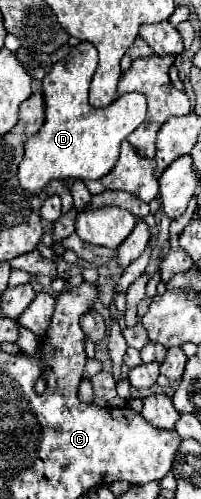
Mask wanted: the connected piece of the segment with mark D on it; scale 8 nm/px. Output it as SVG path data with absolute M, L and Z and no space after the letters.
M80 42L78 44L78 56L68 56L62 62L56 62L52 66L52 72L44 78L42 82L42 92L46 98L46 122L44 126L28 138L26 142L26 154L24 160L18 166L18 182L20 186L30 192L30 194L40 194L44 190L44 186L52 180L100 180L102 176L106 176L114 164L116 158L120 156L120 144L122 140L132 134L146 118L146 98L138 92L130 92L124 94L120 98L116 98L108 108L92 108L88 104L88 88L90 88L90 80L92 74L98 66L98 52L92 44L88 42Z

